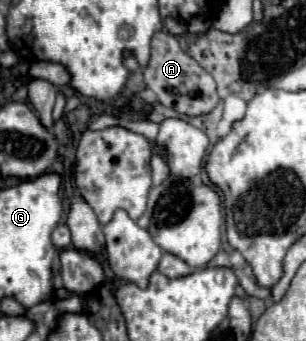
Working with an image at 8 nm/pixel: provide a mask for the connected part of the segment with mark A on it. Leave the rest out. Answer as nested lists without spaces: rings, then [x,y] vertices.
[[[160,31],[152,37],[152,55],[150,55],[148,67],[144,69],[144,85],[156,93],[158,103],[162,103],[164,107],[176,109],[178,113],[184,113],[184,115],[208,113],[220,101],[220,97],[216,93],[214,77],[208,71],[204,71],[180,47],[180,43],[176,41],[174,35],[170,35],[166,31]]]

